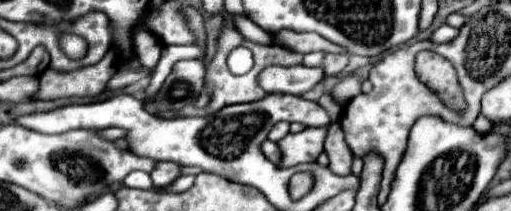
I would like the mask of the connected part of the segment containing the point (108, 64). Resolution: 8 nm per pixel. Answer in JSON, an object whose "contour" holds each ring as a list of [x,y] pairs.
{"contour":[[[116,50],[110,52],[92,66],[78,68],[72,72],[58,72],[46,68],[40,74],[40,88],[36,92],[36,100],[54,100],[62,96],[96,96],[104,92],[108,80],[118,72],[116,66]]]}

